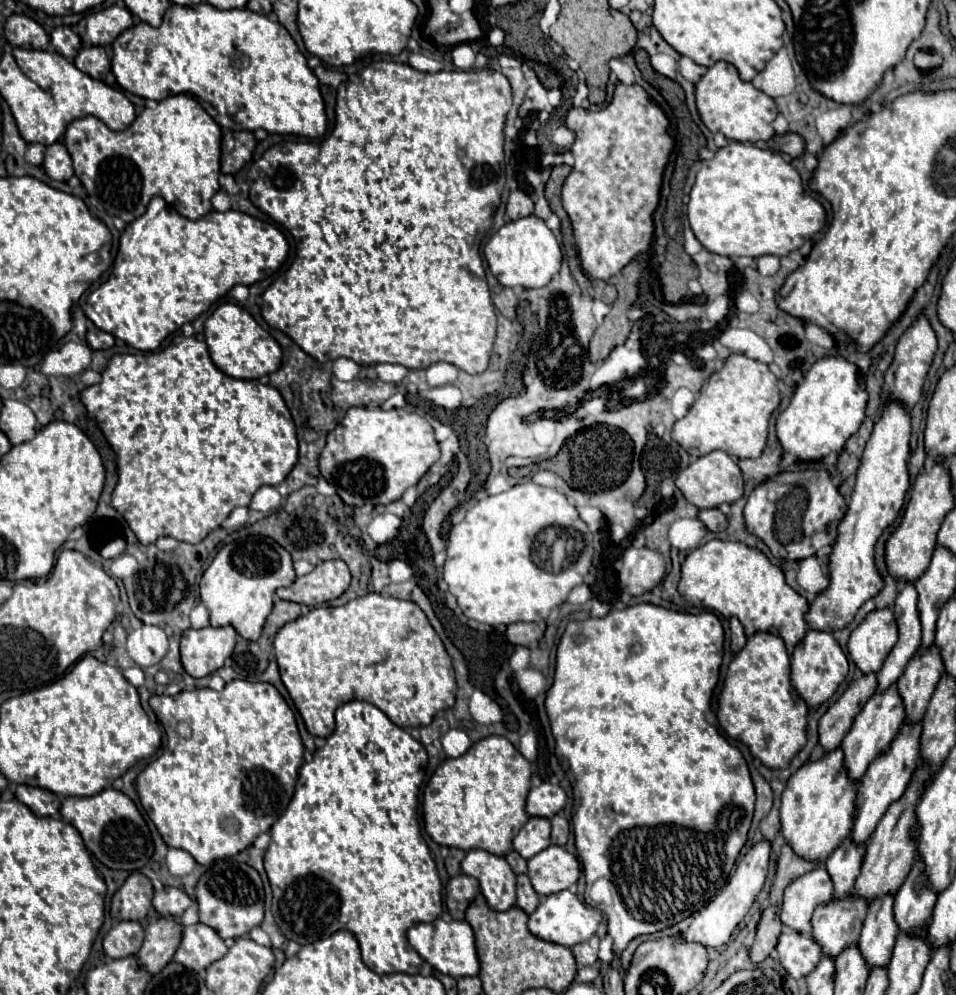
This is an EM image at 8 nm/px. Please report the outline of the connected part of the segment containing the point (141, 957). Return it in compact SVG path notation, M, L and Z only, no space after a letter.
M160 917L158 921L150 923L144 929L144 943L138 951L138 961L140 965L156 975L164 965L168 965L180 945L182 939L182 925L176 923L174 919L164 919Z

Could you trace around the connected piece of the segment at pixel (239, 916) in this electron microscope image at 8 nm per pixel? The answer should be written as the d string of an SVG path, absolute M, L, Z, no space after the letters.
M234 859L214 861L196 885L196 903L200 923L212 927L222 939L242 937L264 919L264 889L256 869Z

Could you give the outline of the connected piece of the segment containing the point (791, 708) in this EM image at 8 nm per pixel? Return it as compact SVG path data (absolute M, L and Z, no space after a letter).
M756 633L748 639L746 647L732 659L724 679L724 687L718 697L718 723L724 733L740 743L744 743L752 757L760 759L770 769L786 769L790 759L806 743L806 705L796 705L796 693L790 685L790 657L786 653L784 641L772 633Z

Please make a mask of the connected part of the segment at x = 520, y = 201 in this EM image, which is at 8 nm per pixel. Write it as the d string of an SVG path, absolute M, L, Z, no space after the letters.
M518 189L510 193L508 203L506 203L506 213L508 213L510 219L528 217L532 211L534 211L534 203L532 203L532 199L526 193L522 193Z

